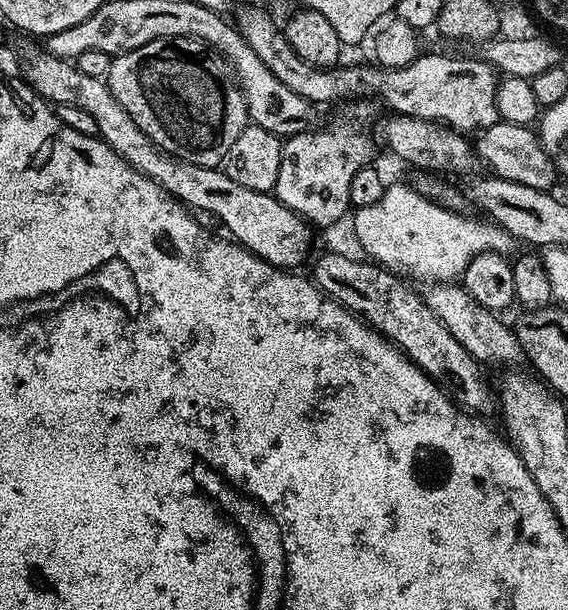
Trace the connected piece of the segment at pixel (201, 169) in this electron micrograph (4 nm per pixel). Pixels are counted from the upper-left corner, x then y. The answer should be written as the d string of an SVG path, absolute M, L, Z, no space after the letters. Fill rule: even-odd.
M43 47L24 51L23 73L27 84L52 106L78 107L80 111L93 115L98 136L109 143L113 151L121 154L134 169L153 179L153 183L169 191L169 195L176 197L188 209L219 217L220 223L228 229L226 232L262 261L276 265L278 269L291 271L306 259L311 249L313 232L308 222L289 211L289 207L285 207L285 203L281 203L271 193L249 191L249 187L233 183L233 179L229 179L222 168L189 163L172 153L162 152L148 139L145 131L141 131L141 127L129 119L121 103L113 99L113 91L109 91L104 78L83 74L70 60L48 53Z

